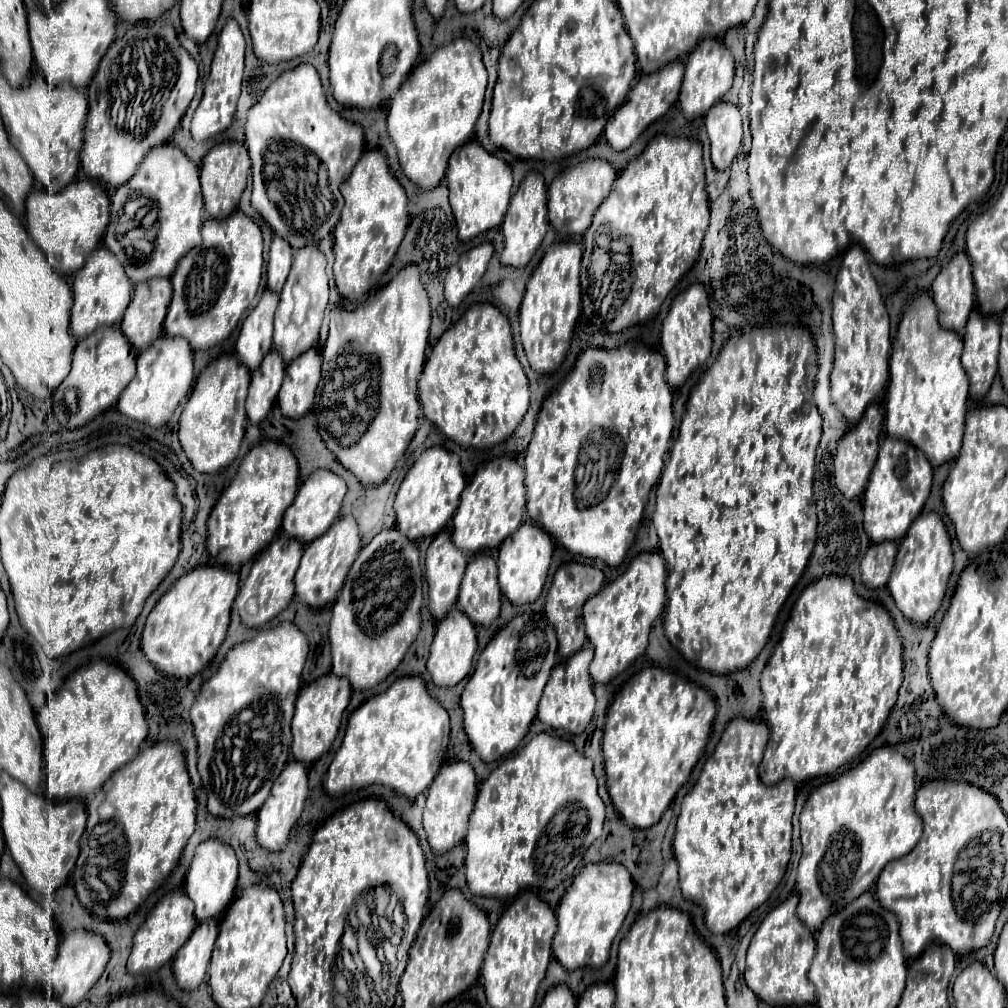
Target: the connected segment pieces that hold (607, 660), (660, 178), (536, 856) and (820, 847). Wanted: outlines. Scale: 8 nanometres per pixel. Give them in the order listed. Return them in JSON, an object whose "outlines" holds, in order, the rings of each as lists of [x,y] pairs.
{"outlines":[[[[661,553],[637,555],[621,577],[603,587],[595,597],[591,597],[585,603],[583,621],[585,621],[585,633],[595,651],[595,657],[591,661],[591,677],[595,683],[609,683],[619,673],[623,673],[639,655],[643,655],[643,651],[647,649],[649,631],[663,609],[665,609],[665,559],[661,557]]],[[[667,135],[655,137],[619,175],[613,191],[595,213],[591,227],[583,237],[581,301],[585,317],[605,333],[617,333],[635,323],[653,319],[677,281],[693,267],[689,261],[697,261],[707,225],[709,197],[705,191],[701,145],[687,139],[669,139]]],[[[541,733],[537,737],[533,737],[515,757],[507,757],[481,785],[479,785],[479,795],[477,795],[477,803],[475,803],[475,811],[469,819],[469,833],[465,837],[465,845],[467,845],[467,857],[465,857],[465,875],[467,875],[467,885],[469,891],[473,895],[479,897],[493,897],[493,899],[511,899],[515,897],[519,891],[525,889],[535,889],[535,891],[549,891],[555,889],[559,883],[563,883],[567,877],[573,875],[575,867],[581,863],[585,851],[591,847],[591,843],[601,835],[603,829],[603,821],[605,821],[605,805],[597,793],[597,779],[593,775],[593,763],[591,759],[587,759],[585,755],[581,755],[569,741],[563,741],[559,737],[551,737],[547,733]]],[[[881,747],[875,749],[861,765],[849,769],[839,779],[817,787],[809,795],[799,817],[803,857],[797,873],[797,917],[807,927],[819,931],[821,923],[829,915],[841,911],[841,907],[857,899],[861,891],[869,891],[877,881],[877,875],[889,861],[901,859],[901,855],[907,855],[917,845],[923,831],[923,823],[913,807],[915,789],[915,769],[909,759],[905,759],[899,751],[891,747]]]]}

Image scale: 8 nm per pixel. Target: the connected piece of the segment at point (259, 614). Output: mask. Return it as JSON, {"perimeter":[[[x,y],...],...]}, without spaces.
{"perimeter":[[[279,537],[265,549],[265,553],[261,553],[261,557],[253,561],[251,573],[235,599],[235,605],[241,615],[241,623],[245,627],[259,627],[271,621],[273,617],[277,617],[289,605],[289,601],[293,599],[293,587],[295,587],[293,577],[299,567],[301,555],[303,555],[303,545],[297,539]]]}

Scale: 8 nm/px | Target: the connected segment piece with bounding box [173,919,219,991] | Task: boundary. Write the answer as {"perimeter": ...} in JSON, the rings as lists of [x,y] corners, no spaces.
{"perimeter":[[[209,919],[205,923],[199,923],[185,947],[177,953],[173,961],[173,973],[175,981],[185,991],[195,991],[205,981],[213,943],[217,939],[217,919]]]}

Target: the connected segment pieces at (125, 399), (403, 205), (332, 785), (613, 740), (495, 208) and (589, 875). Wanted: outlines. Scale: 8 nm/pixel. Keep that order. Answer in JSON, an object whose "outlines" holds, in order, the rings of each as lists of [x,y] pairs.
{"outlines":[[[[163,335],[157,339],[149,349],[141,351],[137,357],[137,375],[121,393],[117,409],[121,415],[141,421],[149,427],[165,427],[173,417],[177,405],[181,405],[187,395],[191,393],[195,383],[195,369],[193,369],[193,351],[189,343],[181,337]]],[[[379,149],[365,151],[355,165],[351,177],[341,185],[345,207],[335,227],[335,285],[341,297],[359,301],[369,293],[379,277],[389,269],[409,225],[407,195],[387,165],[387,157]]],[[[419,677],[399,679],[351,713],[343,743],[323,777],[323,789],[329,797],[339,797],[377,783],[409,801],[417,801],[419,795],[427,793],[443,765],[441,753],[447,735],[449,713],[429,697],[425,683]]],[[[661,667],[643,669],[615,695],[605,721],[603,759],[611,801],[625,823],[637,829],[647,829],[661,819],[679,787],[687,783],[693,767],[701,759],[715,711],[715,701],[703,687],[697,687],[679,675],[667,673]]],[[[469,141],[451,153],[447,167],[447,185],[451,209],[457,221],[459,241],[469,241],[503,223],[513,189],[511,167],[495,155],[489,155],[477,141]]],[[[589,863],[581,869],[581,873],[573,879],[573,885],[567,889],[567,893],[563,895],[563,899],[557,907],[559,927],[557,927],[557,933],[553,939],[553,955],[567,971],[575,971],[575,969],[583,969],[583,967],[601,969],[609,961],[613,939],[615,939],[617,931],[621,929],[625,915],[631,907],[633,889],[635,889],[635,883],[631,881],[629,871],[621,863]]]]}

